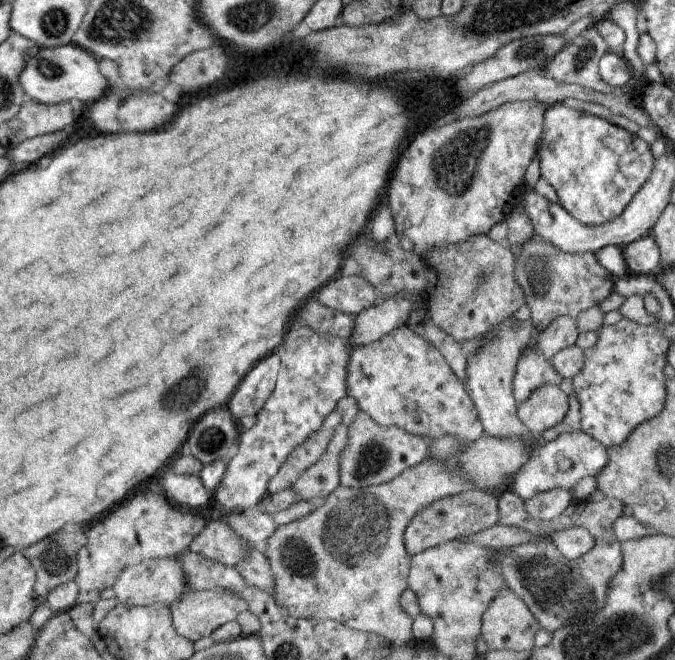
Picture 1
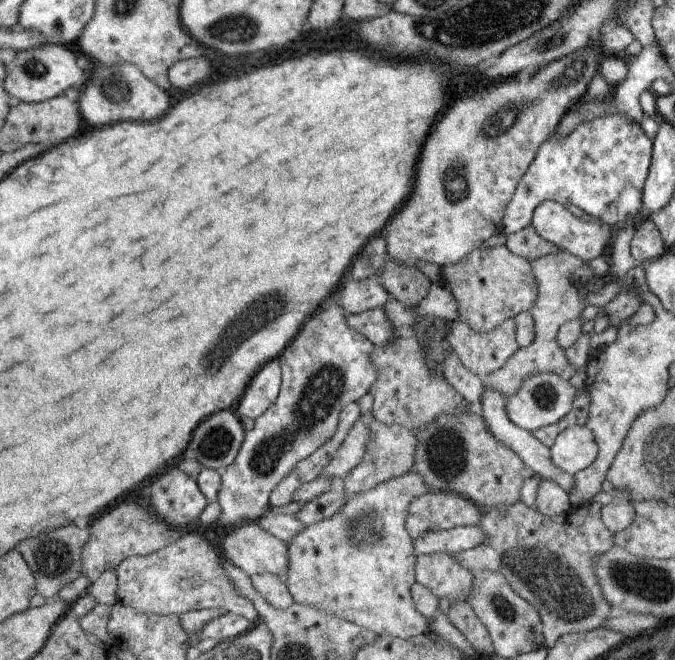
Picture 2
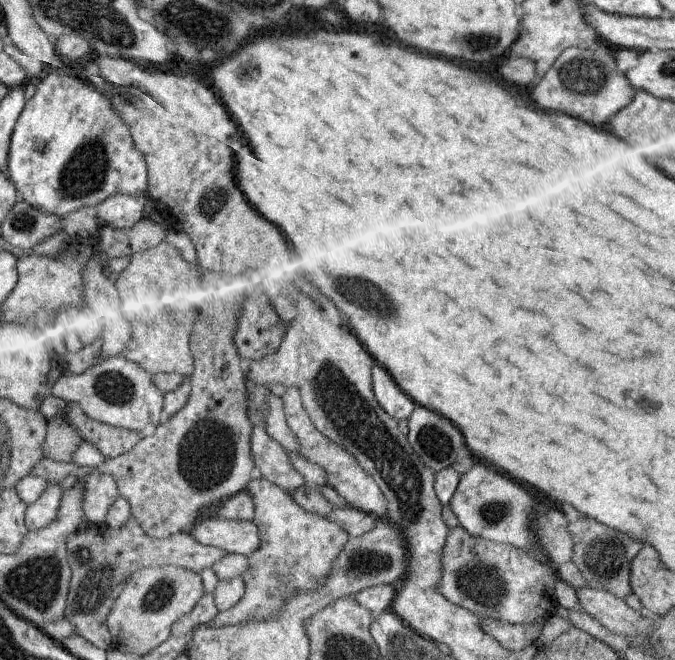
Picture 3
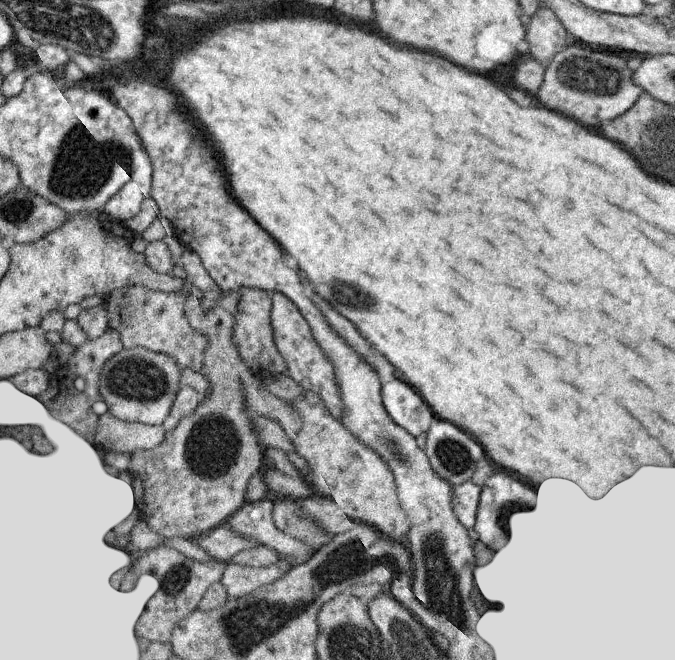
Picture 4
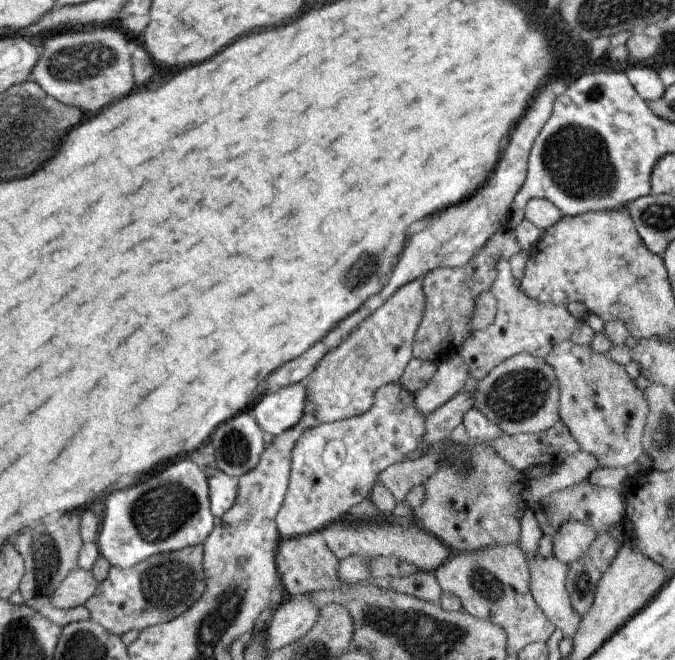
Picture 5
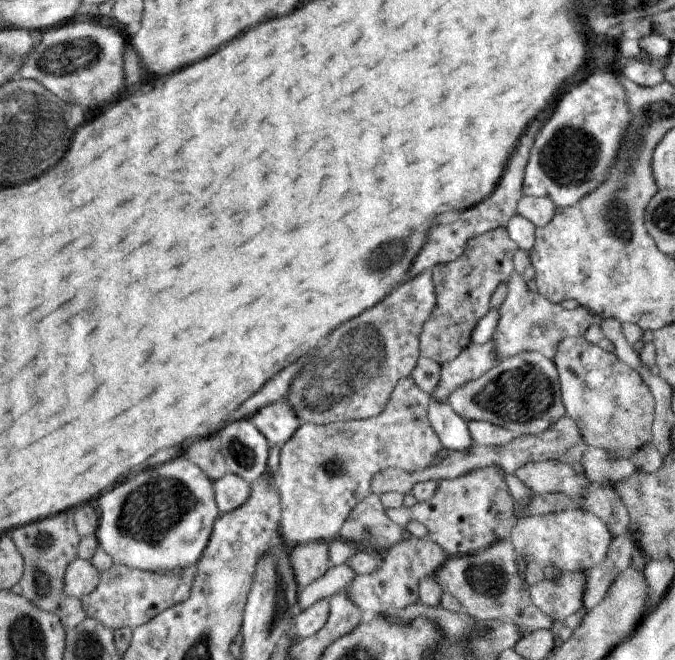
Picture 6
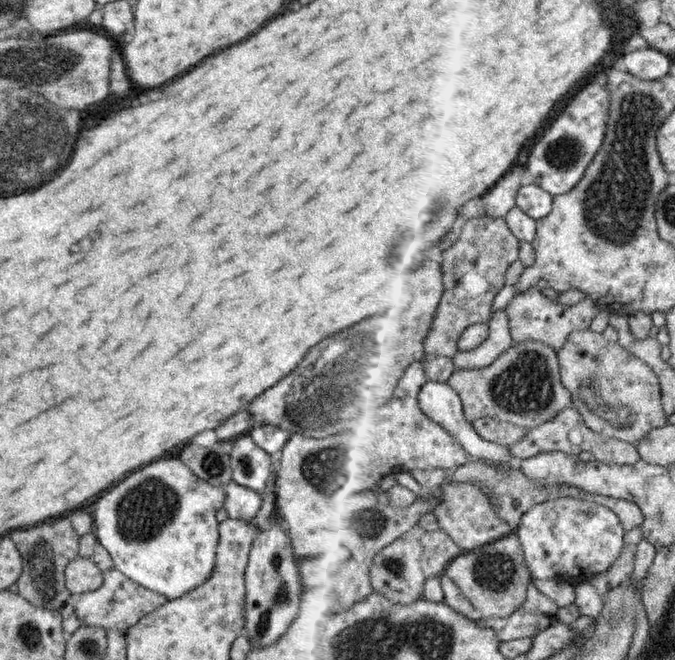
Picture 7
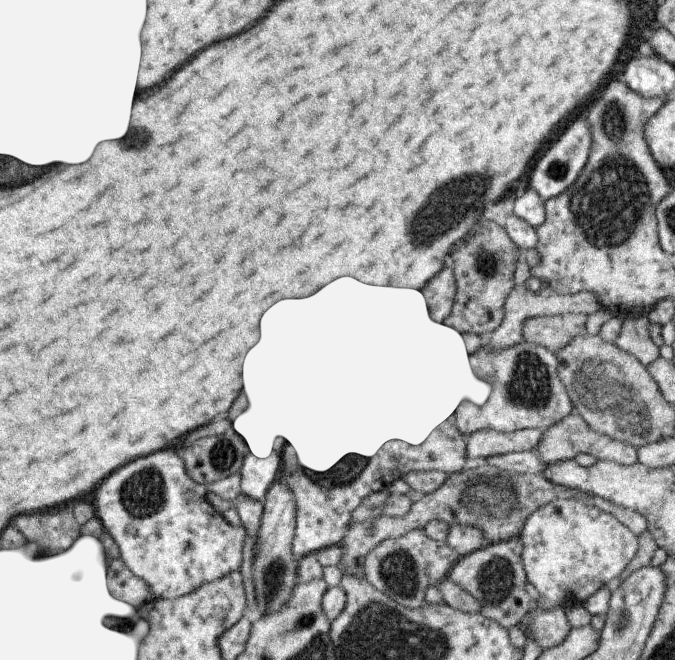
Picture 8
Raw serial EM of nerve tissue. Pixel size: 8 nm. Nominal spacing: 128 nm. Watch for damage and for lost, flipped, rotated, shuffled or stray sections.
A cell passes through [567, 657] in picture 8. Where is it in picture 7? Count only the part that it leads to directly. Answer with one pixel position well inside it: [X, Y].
[556, 635]

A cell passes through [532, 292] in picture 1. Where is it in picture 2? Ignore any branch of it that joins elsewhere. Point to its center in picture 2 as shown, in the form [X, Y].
[558, 300]

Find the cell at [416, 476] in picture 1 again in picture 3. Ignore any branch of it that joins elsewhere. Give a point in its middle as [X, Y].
[297, 551]

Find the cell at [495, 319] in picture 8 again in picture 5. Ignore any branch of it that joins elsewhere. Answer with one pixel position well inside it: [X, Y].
[450, 293]

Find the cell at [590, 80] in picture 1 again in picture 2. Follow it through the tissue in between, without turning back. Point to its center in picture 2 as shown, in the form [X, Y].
[470, 164]

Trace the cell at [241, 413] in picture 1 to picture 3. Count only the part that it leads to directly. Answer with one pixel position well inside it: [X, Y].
[390, 398]

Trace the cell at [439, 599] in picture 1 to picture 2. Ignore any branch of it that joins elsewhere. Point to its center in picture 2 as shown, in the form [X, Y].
[440, 573]

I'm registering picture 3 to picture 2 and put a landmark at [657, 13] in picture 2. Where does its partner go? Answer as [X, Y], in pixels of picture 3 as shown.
[34, 15]

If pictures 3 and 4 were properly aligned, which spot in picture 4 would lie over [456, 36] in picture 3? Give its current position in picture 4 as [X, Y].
[447, 44]

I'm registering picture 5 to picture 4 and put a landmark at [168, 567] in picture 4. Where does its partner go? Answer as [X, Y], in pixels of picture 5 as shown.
[498, 577]

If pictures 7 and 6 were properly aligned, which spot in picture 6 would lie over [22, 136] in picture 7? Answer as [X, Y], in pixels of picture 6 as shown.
[23, 129]

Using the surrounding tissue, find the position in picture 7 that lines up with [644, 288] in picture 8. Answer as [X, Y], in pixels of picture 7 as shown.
[645, 281]

